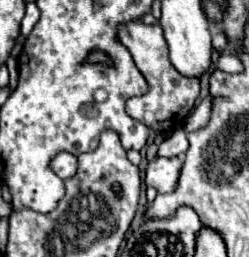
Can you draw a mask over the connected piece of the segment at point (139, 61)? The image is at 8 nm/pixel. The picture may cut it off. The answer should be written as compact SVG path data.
M131 20L117 28L117 38L131 52L137 68L149 82L149 92L145 96L135 96L127 100L127 114L143 122L155 132L173 132L183 128L187 116L191 114L199 98L199 80L181 76L173 68L173 64L169 64L169 54L167 54L169 50L167 50L161 26L159 24L147 26L141 20Z

